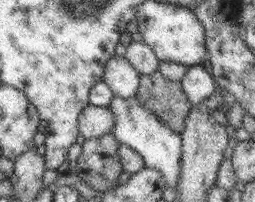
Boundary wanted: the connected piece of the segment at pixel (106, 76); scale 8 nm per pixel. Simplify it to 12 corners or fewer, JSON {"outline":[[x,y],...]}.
{"outline":[[124,56],[104,63],[102,82],[118,99],[133,98],[139,73]]}

